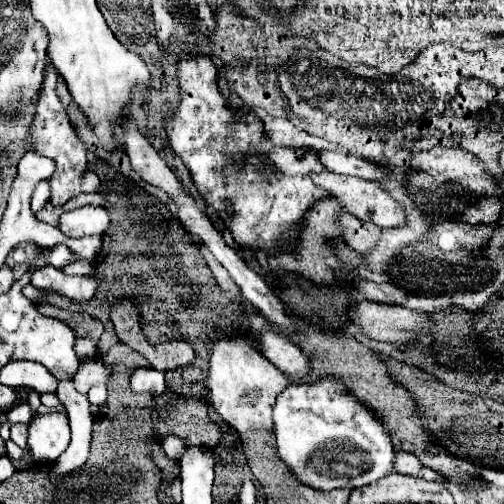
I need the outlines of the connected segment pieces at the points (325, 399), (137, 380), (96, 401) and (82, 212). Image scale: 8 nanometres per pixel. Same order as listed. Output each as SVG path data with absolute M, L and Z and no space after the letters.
M324 378L316 386L288 384L288 390L276 398L272 422L280 462L304 486L316 490L352 488L376 482L392 472L394 446L390 436L372 412L350 398L338 382Z
M138 368L130 376L130 384L134 392L146 392L152 396L160 396L166 390L164 372L158 372L154 368Z
M104 384L94 385L89 393L88 400L92 406L103 406L107 402L108 391L107 386Z
M84 206L66 214L60 214L58 228L70 238L82 238L92 234L104 234L110 226L110 216L104 208Z

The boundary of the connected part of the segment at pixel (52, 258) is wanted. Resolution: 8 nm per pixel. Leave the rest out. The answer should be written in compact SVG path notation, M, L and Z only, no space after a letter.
M56 244L50 248L50 254L48 256L48 264L50 266L56 266L56 268L62 268L70 262L72 258L72 252L63 244Z

